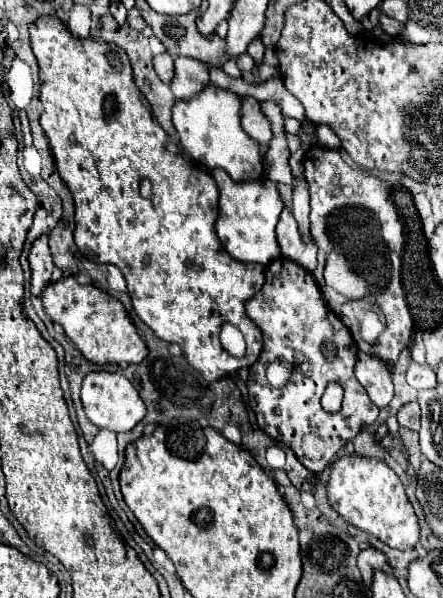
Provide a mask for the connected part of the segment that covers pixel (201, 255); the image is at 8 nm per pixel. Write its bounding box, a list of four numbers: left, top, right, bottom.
[29,17,265,381]

